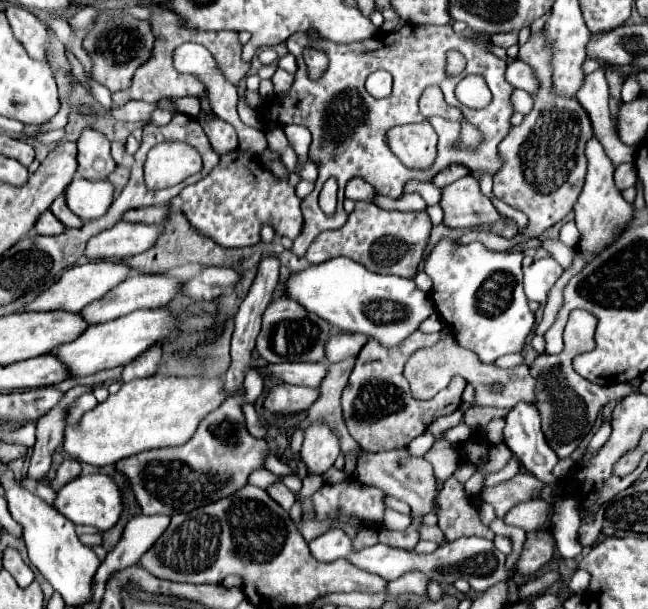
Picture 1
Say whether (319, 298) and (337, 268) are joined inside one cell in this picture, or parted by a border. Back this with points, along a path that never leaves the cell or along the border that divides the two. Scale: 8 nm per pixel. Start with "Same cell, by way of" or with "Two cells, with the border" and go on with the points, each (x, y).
Same cell, by way of (328, 284)

